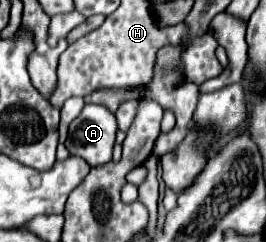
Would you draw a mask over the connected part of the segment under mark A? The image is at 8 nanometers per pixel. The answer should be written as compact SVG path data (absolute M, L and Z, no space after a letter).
M86 104L80 116L70 124L66 148L70 156L84 158L90 166L104 166L112 160L116 138L116 118L104 106Z

